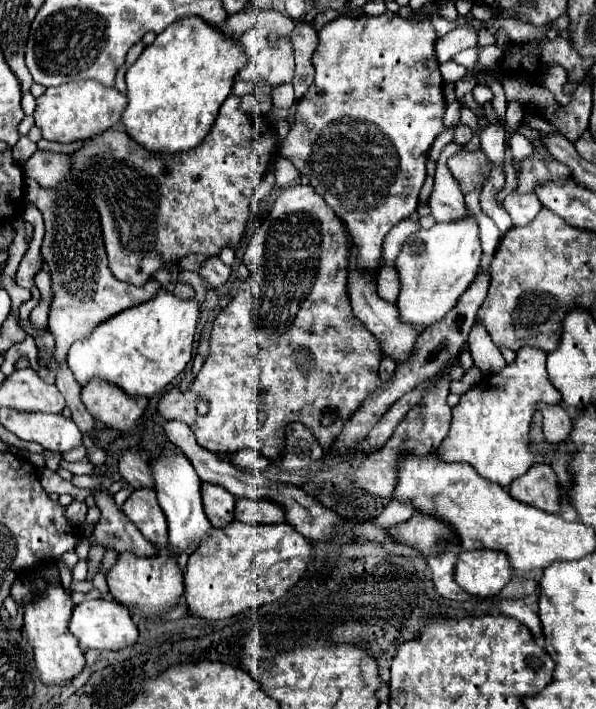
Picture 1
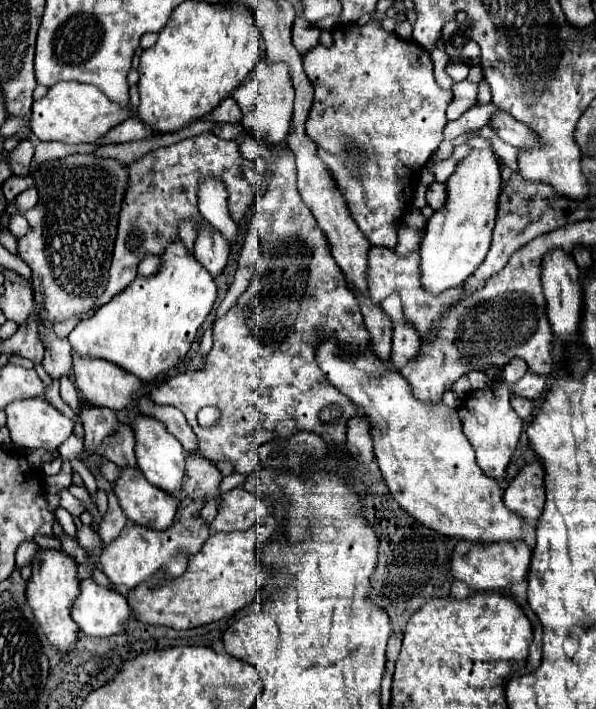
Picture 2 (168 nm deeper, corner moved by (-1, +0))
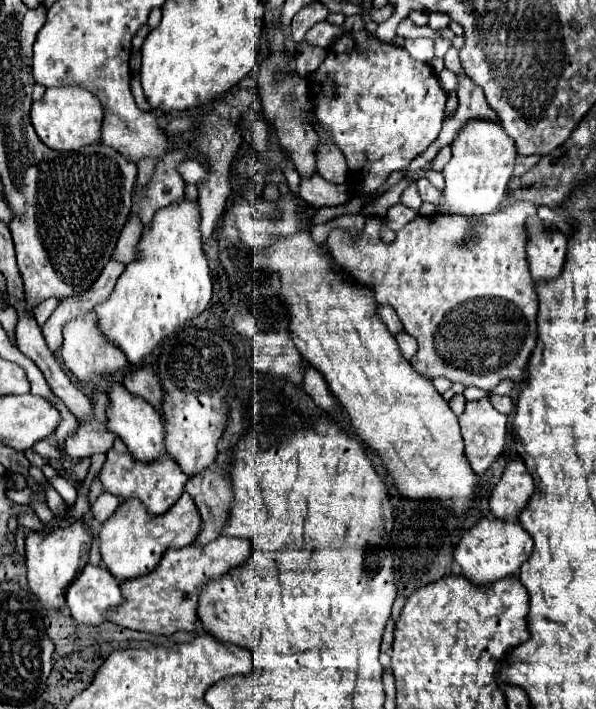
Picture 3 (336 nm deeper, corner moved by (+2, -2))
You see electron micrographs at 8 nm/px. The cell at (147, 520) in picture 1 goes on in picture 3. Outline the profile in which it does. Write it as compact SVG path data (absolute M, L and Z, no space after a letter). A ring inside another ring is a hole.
M121 438L115 440L113 448L107 452L107 460L101 468L101 482L103 488L115 496L121 496L123 500L127 498L137 498L141 500L147 510L151 514L163 514L167 512L181 496L181 492L185 490L185 482L187 482L187 474L183 474L183 470L179 468L179 464L173 460L173 456L165 454L159 460L151 462L151 464L143 464L139 460L135 460L129 452L127 446Z

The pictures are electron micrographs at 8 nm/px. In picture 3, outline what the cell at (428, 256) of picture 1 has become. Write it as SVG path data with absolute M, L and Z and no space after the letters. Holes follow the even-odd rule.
M467 120L451 142L451 150L453 156L443 170L447 202L439 212L455 212L467 216L495 212L505 198L509 178L513 176L515 158L519 156L515 140L507 136L501 124L489 120Z

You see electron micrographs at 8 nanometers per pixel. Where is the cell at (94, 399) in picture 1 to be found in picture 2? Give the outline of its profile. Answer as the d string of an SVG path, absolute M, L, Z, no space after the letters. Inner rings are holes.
M74 354L76 388L90 406L124 410L140 392L142 382L118 366L98 362L96 358L78 358Z

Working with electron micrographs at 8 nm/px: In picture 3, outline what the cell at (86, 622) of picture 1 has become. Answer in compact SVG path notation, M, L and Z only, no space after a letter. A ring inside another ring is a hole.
M87 564L65 592L69 614L83 624L105 622L105 612L123 602L117 580L101 566Z

